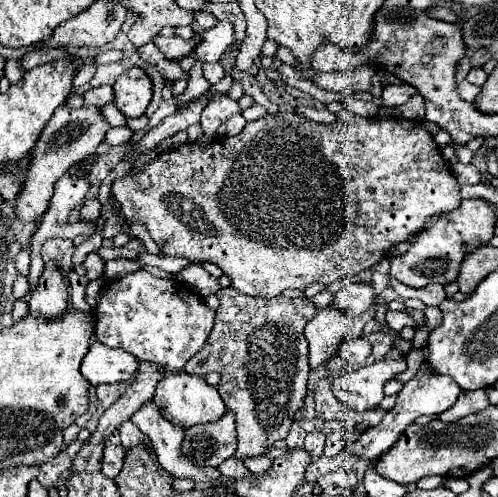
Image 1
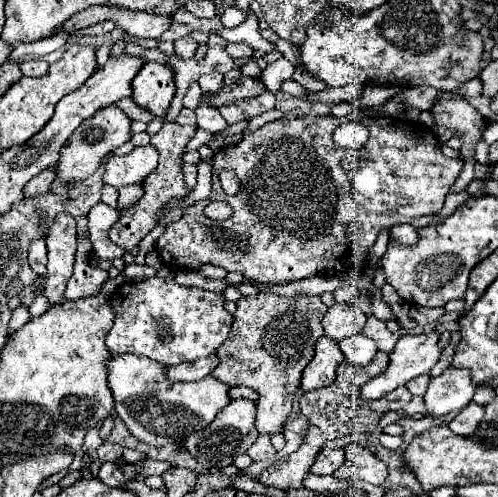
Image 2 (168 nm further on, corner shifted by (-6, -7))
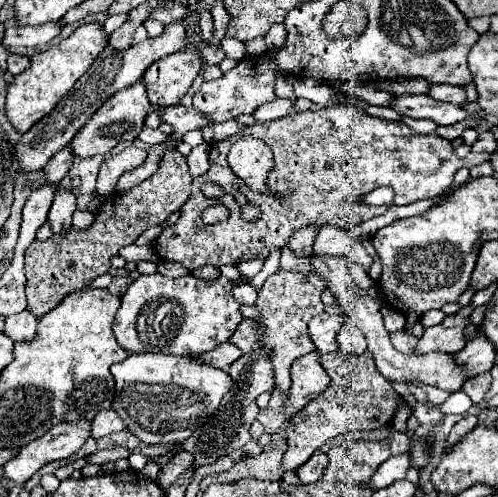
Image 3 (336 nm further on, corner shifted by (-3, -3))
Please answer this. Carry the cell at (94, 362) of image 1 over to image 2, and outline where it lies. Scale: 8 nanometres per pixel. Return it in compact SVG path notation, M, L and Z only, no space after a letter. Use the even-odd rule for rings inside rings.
M124 354L124 356L112 356L108 362L108 386L114 394L114 408L118 412L118 416L124 420L124 424L128 426L130 434L134 434L136 438L140 438L146 444L152 446L164 446L164 444L174 444L174 442L184 442L186 436L190 436L192 432L198 432L202 428L206 428L214 416L230 402L228 398L228 386L212 376L206 376L198 382L176 382L172 384L166 378L166 370L162 364L148 360L146 356L134 356L134 354Z

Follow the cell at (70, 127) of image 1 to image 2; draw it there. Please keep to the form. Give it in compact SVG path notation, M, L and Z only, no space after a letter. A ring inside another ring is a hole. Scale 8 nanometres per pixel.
M106 106L102 110L98 110L90 120L84 120L72 134L70 140L66 140L66 144L62 146L60 152L60 160L56 164L56 178L62 180L66 186L74 186L86 178L90 178L98 166L104 162L104 158L118 148L120 144L130 140L130 118L114 108L114 106Z

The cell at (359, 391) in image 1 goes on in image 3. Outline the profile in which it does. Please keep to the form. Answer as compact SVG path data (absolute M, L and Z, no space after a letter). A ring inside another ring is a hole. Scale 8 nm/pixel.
M473 306L461 308L457 314L445 316L445 320L437 326L425 328L423 338L417 342L417 354L429 354L429 352L449 352L455 354L465 348L465 328L471 324L469 316L473 312Z

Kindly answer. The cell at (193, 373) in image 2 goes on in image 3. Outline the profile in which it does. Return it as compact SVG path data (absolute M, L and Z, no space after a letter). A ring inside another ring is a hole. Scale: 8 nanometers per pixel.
M223 342L223 344L217 346L215 350L205 352L205 354L201 354L199 358L201 358L203 362L215 366L215 368L229 370L229 366L231 366L239 356L241 356L241 352L239 352L239 348L235 348L235 344L231 344L231 342Z

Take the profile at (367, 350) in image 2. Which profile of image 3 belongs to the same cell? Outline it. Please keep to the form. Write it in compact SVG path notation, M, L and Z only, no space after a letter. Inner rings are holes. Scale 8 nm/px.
M345 320L339 334L337 334L339 350L345 354L361 354L367 350L367 342L363 332L357 328L357 324L351 324L351 320Z

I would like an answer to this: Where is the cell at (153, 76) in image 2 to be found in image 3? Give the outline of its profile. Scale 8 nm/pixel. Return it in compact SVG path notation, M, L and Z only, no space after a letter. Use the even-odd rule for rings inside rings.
M181 50L177 54L169 54L169 56L157 60L155 64L151 64L151 68L147 68L147 72L143 76L151 104L153 106L175 106L175 104L179 104L179 100L187 94L189 86L197 78L201 64L203 64L203 60L201 60L199 52L195 52L195 50L187 50L187 52Z

